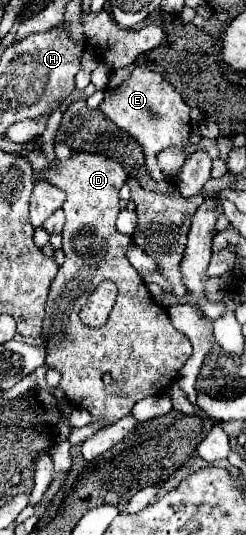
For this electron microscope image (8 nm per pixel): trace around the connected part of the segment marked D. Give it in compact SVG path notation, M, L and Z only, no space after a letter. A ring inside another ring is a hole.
M73 153L67 161L57 161L55 171L41 171L41 181L49 181L63 189L67 193L67 201L63 203L65 211L65 227L63 227L63 253L65 263L61 265L57 277L51 283L49 297L45 303L45 319L43 319L43 331L41 339L43 345L49 349L45 363L61 373L59 387L65 393L65 399L79 407L87 409L91 413L91 421L105 421L115 423L131 413L133 405L149 395L161 395L169 389L169 385L175 381L179 369L185 365L185 361L191 357L191 341L177 331L171 325L167 309L157 305L145 287L143 279L135 271L135 267L129 263L125 251L129 245L129 237L121 235L115 229L115 219L119 213L119 189L127 183L127 171L111 159L105 159L101 155L91 153ZM101 281L113 281L117 285L117 301L113 305L111 317L103 327L91 329L79 319L79 311L85 305L87 297L95 291L95 287ZM103 375L111 375L115 381L125 383L123 395L111 395L103 385Z

